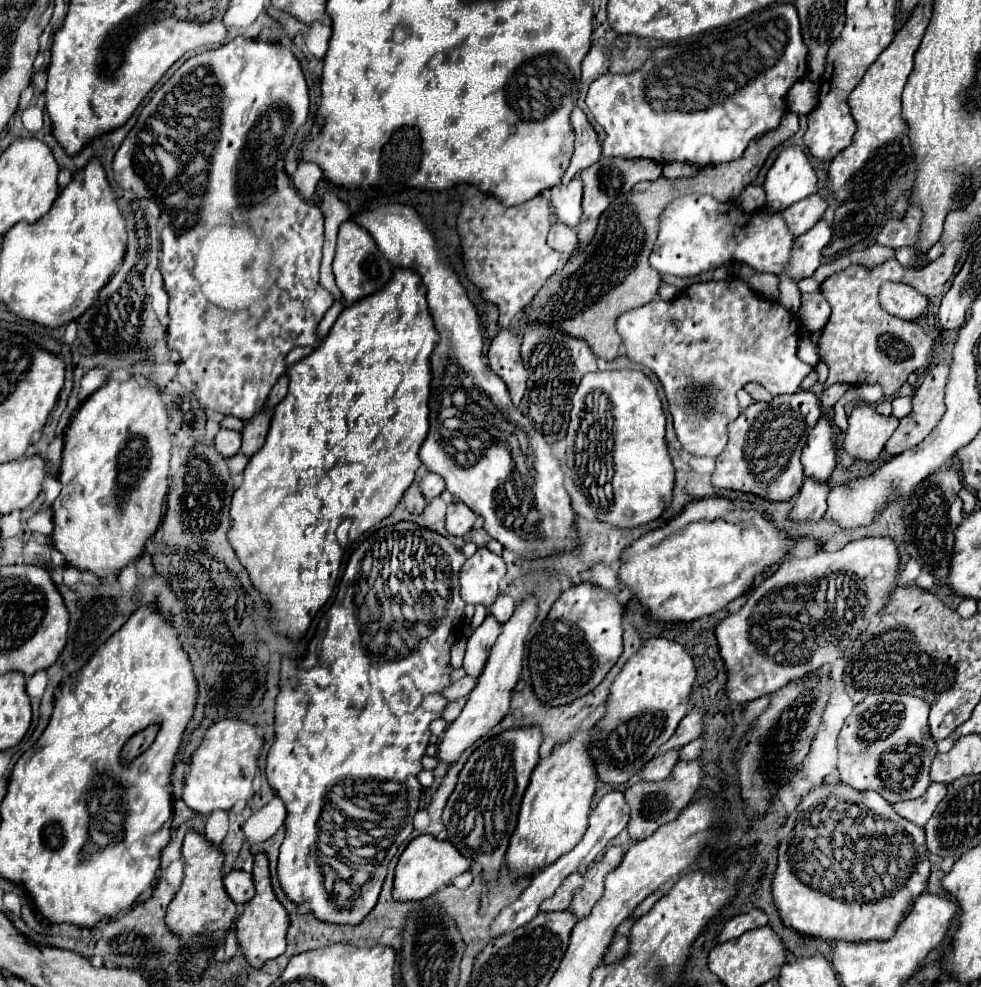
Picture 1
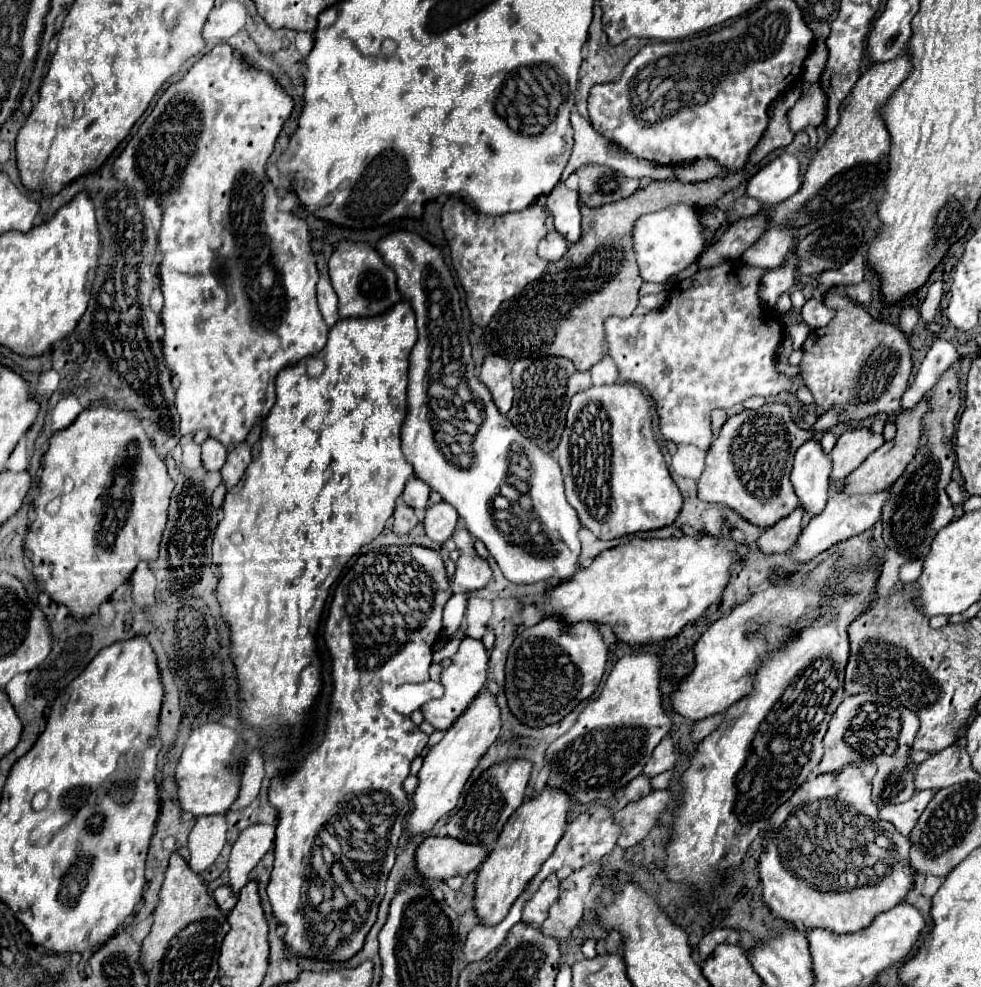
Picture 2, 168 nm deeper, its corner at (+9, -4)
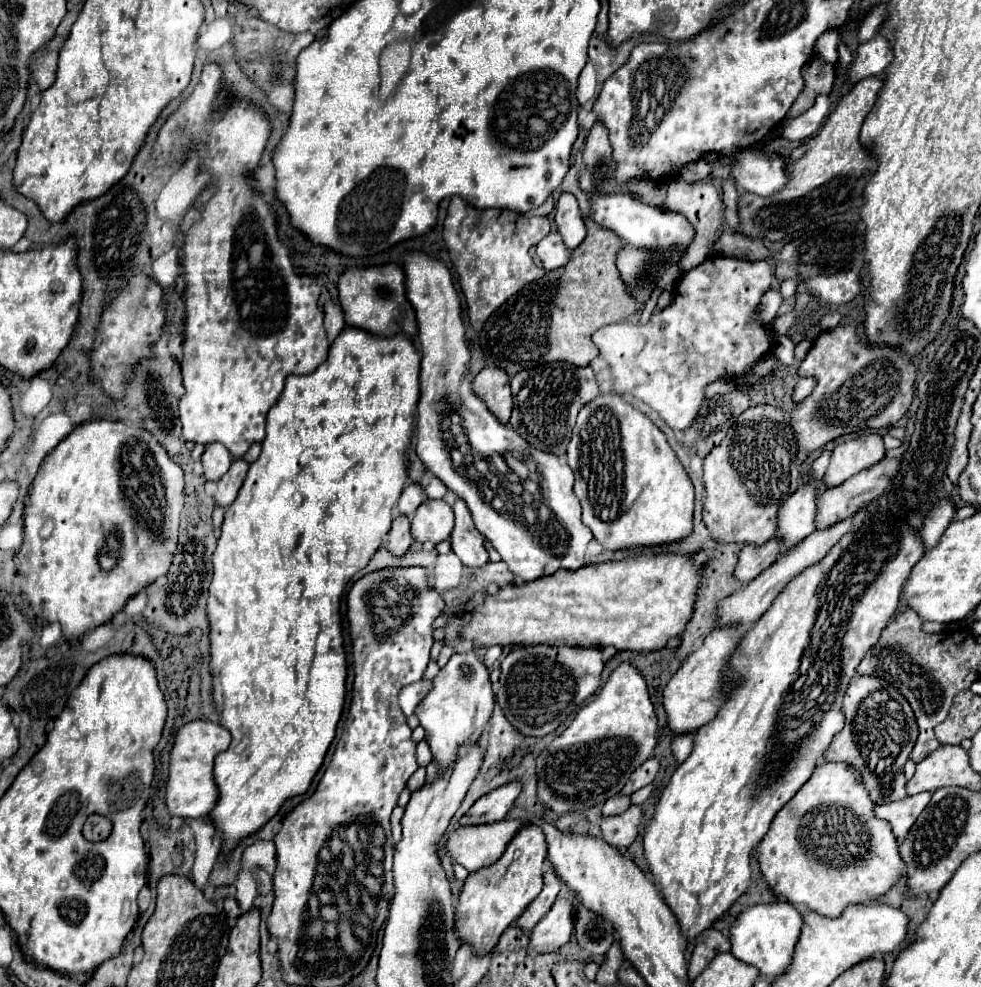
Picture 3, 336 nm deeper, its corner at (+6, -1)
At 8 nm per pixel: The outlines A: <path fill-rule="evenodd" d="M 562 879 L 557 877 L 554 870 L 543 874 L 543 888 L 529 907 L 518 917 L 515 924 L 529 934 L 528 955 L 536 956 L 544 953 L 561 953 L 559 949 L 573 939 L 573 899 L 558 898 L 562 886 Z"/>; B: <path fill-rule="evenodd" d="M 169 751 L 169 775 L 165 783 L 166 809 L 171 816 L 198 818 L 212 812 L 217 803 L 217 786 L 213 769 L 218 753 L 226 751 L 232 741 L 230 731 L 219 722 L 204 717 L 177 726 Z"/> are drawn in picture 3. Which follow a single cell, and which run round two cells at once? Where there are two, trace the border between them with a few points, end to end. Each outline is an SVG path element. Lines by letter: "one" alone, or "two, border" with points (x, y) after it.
A: two, border (558, 898), (529, 931), (529, 934)
B: one

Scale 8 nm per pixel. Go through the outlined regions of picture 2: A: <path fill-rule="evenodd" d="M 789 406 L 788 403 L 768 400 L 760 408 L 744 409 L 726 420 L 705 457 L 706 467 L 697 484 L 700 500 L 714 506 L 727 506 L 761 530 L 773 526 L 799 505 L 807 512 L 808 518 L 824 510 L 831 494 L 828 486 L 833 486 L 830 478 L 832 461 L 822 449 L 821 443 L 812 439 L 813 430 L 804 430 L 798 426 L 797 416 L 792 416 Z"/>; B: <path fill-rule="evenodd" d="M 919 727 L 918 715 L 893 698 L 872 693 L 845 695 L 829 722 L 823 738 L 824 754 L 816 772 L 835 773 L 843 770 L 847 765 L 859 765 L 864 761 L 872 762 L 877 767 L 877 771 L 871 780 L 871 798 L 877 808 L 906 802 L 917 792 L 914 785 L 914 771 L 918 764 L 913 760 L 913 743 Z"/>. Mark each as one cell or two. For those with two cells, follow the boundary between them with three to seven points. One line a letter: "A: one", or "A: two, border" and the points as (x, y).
A: two, border (811, 439), (808, 438), (795, 452), (789, 473), (789, 479), (799, 504)
B: one

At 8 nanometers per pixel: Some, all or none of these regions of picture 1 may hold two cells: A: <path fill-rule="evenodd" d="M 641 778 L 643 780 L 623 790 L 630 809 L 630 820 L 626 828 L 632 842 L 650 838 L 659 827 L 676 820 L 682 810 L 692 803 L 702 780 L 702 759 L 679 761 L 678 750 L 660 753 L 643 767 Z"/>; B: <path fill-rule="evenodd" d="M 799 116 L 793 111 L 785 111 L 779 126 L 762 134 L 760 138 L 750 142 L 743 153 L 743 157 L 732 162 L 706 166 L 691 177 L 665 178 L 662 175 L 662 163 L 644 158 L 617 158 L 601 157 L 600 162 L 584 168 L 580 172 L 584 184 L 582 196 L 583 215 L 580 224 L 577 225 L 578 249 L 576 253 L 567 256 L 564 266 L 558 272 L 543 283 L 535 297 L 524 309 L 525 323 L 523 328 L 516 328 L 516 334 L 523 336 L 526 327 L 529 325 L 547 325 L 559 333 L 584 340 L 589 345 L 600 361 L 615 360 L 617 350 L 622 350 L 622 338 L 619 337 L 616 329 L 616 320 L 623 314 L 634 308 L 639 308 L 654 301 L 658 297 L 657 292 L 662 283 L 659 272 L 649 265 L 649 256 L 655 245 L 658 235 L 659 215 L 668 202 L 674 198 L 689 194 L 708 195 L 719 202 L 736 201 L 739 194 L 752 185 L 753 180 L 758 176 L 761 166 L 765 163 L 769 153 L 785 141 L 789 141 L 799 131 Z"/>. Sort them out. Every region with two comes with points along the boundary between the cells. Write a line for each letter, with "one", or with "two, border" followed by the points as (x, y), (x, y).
A: two, border (678, 761), (674, 764), (670, 773), (663, 779), (653, 782), (642, 780)
B: two, border (662, 175), (652, 180), (639, 181), (622, 193), (600, 215), (592, 238), (577, 250)

